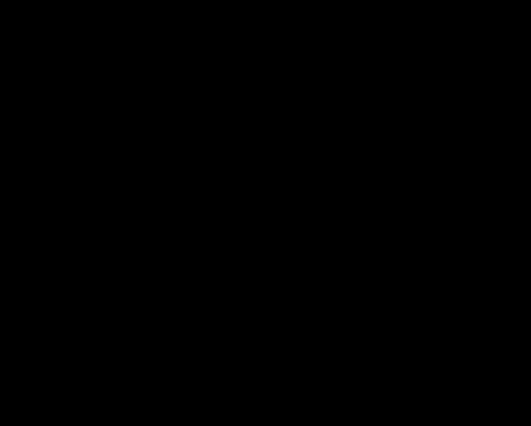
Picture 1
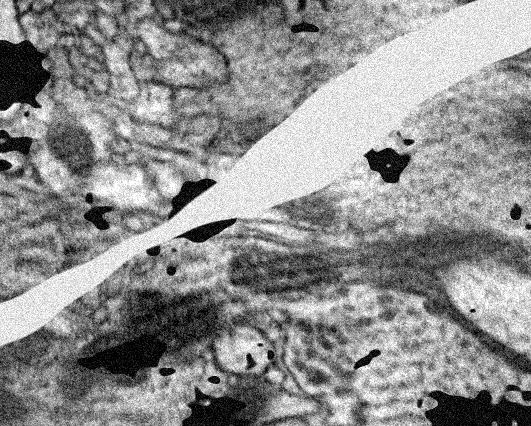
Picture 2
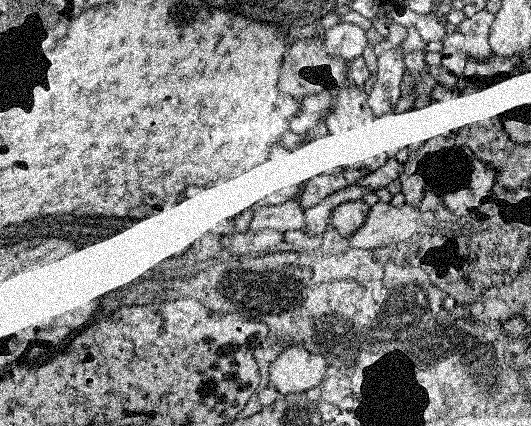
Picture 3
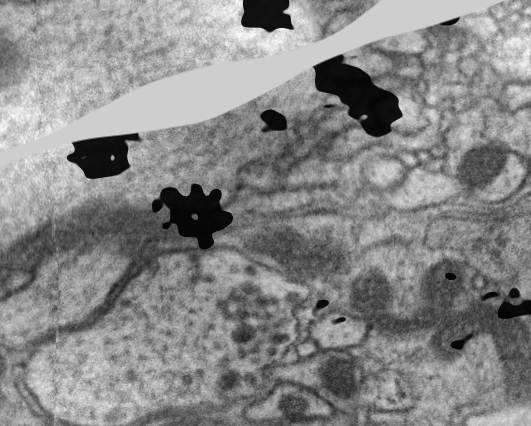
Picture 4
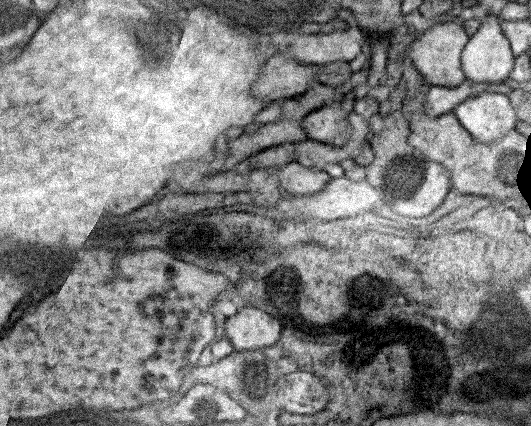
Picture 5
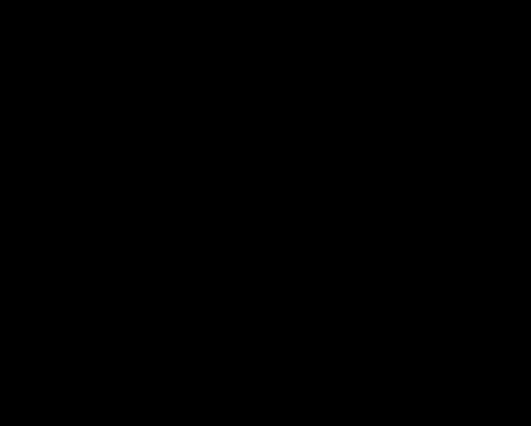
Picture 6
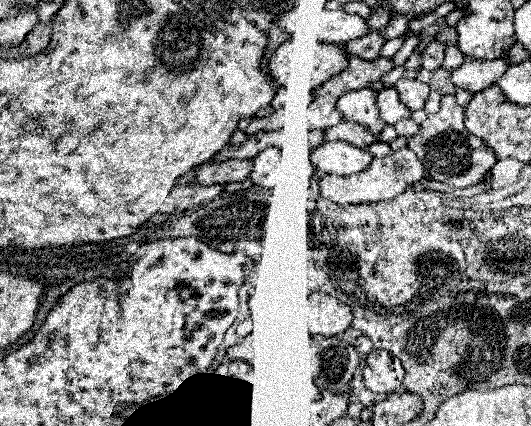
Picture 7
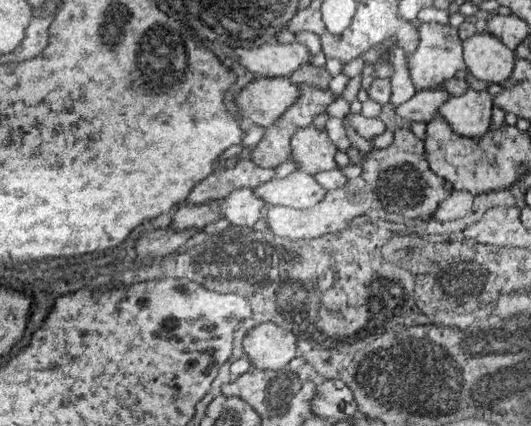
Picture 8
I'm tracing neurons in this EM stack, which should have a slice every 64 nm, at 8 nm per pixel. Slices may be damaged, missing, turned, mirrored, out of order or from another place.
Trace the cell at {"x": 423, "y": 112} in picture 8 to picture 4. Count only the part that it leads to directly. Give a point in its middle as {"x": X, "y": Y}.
{"x": 517, "y": 96}

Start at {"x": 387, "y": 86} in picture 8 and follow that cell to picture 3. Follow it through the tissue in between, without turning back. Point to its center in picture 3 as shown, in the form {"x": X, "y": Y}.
{"x": 416, "y": 63}

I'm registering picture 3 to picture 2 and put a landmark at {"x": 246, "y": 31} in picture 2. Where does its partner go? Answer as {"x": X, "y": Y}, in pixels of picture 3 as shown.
{"x": 261, "y": 35}

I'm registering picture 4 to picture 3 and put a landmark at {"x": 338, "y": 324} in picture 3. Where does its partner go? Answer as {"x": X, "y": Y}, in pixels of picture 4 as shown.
{"x": 381, "y": 288}

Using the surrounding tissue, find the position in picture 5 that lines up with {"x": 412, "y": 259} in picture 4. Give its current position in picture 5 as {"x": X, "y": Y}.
{"x": 331, "y": 265}

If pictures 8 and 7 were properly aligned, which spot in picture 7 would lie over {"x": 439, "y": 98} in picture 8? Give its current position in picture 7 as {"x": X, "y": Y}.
{"x": 489, "y": 67}

